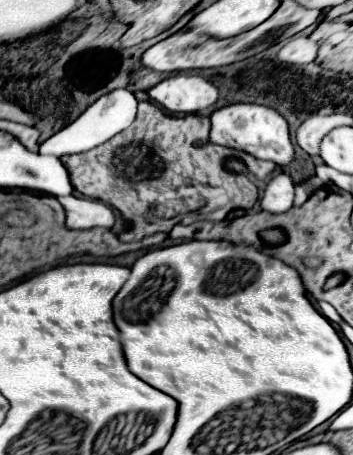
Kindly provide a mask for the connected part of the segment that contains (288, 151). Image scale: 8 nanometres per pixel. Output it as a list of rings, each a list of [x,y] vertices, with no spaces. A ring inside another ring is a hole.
[[[236,103],[228,105],[224,109],[218,109],[210,115],[212,121],[212,131],[210,131],[210,141],[216,145],[226,145],[230,149],[240,149],[256,159],[272,161],[278,167],[290,167],[294,163],[294,145],[290,143],[288,135],[288,123],[286,119],[264,105],[252,105],[252,103]]]

